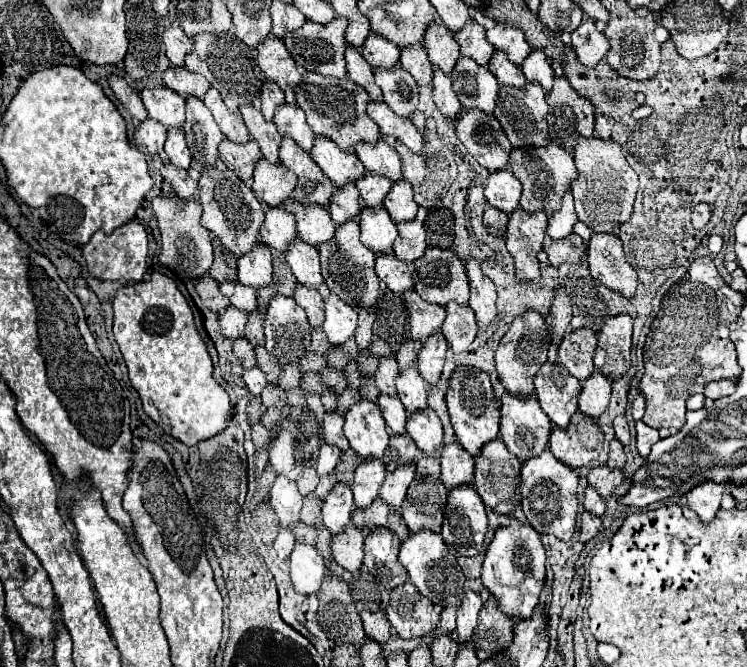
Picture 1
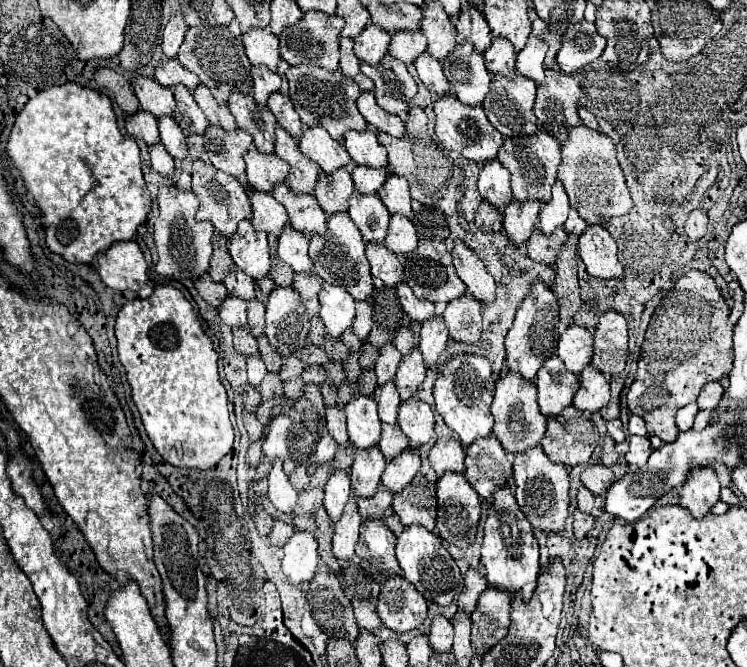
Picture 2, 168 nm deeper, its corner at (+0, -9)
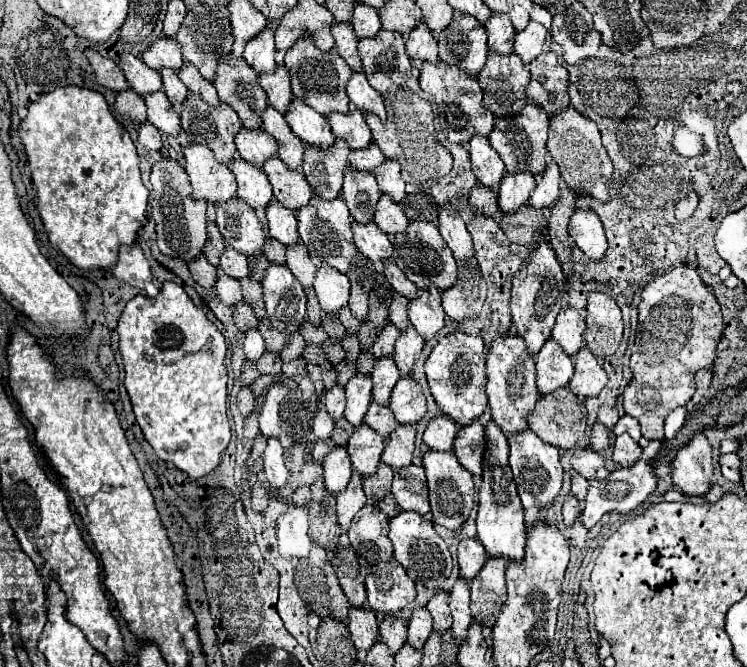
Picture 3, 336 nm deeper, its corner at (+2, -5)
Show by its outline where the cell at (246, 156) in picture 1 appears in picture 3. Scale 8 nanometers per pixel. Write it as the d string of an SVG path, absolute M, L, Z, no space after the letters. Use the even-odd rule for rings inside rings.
M188 94L188 102L184 102L182 106L182 128L184 132L188 134L190 142L194 144L206 144L208 148L212 148L216 160L220 164L232 164L232 160L236 158L236 144L234 144L234 138L236 134L240 132L242 128L242 122L238 118L238 114L228 106L228 104L220 104L218 108L214 106L208 106L206 102L200 102L200 98L194 98L196 94Z

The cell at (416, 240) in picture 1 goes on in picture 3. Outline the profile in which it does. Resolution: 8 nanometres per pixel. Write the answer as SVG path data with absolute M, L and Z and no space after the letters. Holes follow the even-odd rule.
M386 194L380 198L380 202L376 206L374 222L384 234L400 234L400 232L406 232L406 228L408 228L408 218L402 212L400 204L388 200Z

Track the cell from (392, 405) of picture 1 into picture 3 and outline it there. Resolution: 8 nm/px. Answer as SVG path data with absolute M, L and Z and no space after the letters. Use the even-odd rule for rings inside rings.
M384 356L376 362L372 374L370 374L372 382L374 382L374 390L372 390L372 396L374 396L374 402L382 404L382 406L388 406L390 402L390 394L396 386L396 382L400 380L400 372L396 370L396 364L390 356Z

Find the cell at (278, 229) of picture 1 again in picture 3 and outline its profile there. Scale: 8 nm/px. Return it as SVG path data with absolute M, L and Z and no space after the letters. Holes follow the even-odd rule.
M242 158L234 160L230 164L230 170L234 172L238 182L238 198L248 202L248 206L254 208L256 212L266 210L274 200L272 186L266 174L256 166L248 166L248 162L244 162Z

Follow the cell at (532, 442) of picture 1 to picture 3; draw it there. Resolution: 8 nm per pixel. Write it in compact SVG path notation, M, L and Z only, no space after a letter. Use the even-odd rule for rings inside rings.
M502 336L494 342L492 348L486 350L486 394L488 406L492 412L492 420L500 426L500 430L510 438L528 428L528 414L534 410L538 400L536 388L536 370L534 358L526 352L524 340L518 336Z

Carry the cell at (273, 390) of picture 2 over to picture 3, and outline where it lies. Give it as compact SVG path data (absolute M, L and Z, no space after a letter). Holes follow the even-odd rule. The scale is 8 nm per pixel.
M264 352L264 356L260 358L260 362L256 362L256 368L258 372L264 376L264 374L272 374L272 376L278 376L280 374L280 366L282 366L282 360L278 354L272 354L272 352Z

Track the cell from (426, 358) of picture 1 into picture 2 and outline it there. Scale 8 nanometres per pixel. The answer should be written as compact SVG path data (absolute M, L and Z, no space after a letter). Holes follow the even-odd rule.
M434 316L426 322L422 322L420 328L420 350L424 354L424 362L428 368L432 368L438 360L438 356L444 352L448 342L448 330L442 322L442 316Z

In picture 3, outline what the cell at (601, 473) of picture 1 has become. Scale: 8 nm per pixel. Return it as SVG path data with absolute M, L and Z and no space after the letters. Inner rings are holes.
M576 450L572 456L572 468L578 474L582 474L586 480L594 480L596 470L602 466L604 466L604 458L594 450Z

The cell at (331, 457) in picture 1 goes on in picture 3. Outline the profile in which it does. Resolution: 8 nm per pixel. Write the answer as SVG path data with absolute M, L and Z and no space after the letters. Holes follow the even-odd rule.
M320 410L320 412L316 414L312 430L314 430L314 436L316 436L318 440L326 440L326 438L330 438L330 436L332 436L334 422L328 418L328 412L326 412L326 410Z

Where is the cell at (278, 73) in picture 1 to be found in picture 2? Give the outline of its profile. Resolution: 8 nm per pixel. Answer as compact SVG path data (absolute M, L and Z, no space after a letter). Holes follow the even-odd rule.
M268 28L242 34L242 44L248 60L254 66L268 66L270 70L276 70L276 64L282 60L278 52L278 38Z

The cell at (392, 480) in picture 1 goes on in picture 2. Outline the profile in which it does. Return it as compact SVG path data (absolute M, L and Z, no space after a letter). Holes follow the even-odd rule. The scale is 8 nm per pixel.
M412 448L404 450L402 454L398 454L398 458L390 460L386 464L386 470L382 474L382 484L392 494L396 494L406 484L410 484L410 480L416 476L418 468L420 468L420 456L418 456L418 452L414 452Z

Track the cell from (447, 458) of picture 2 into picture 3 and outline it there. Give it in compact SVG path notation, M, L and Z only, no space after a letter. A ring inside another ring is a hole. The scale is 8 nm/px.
M436 416L428 422L428 428L424 432L424 444L436 452L454 450L456 434L458 426L452 420L448 420L446 416Z

